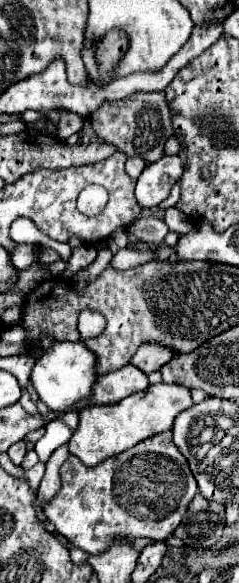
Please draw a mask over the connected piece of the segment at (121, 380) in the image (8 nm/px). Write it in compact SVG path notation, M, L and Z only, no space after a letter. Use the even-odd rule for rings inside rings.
M128 364L116 372L98 376L98 380L92 386L92 394L86 400L78 402L74 410L82 410L88 404L114 404L136 392L144 392L146 388L148 388L148 376Z

